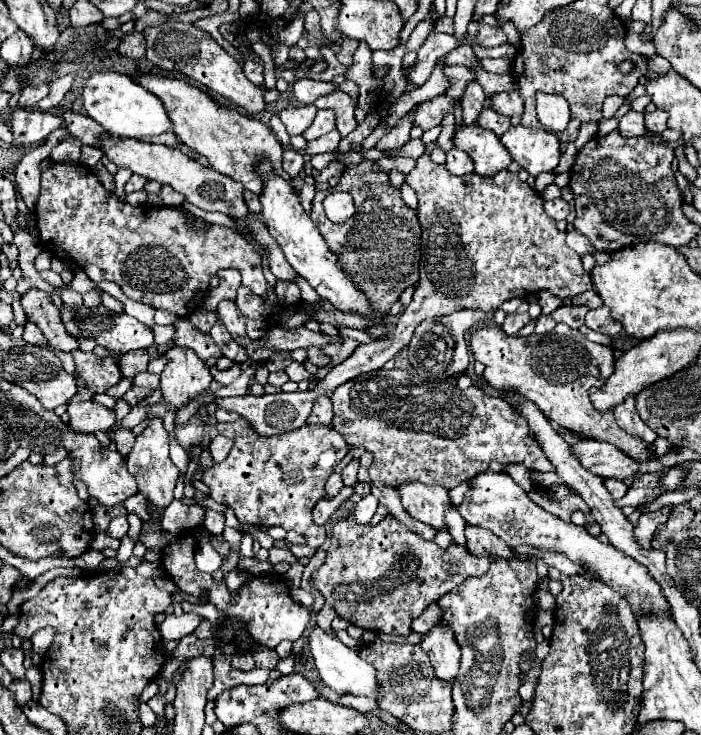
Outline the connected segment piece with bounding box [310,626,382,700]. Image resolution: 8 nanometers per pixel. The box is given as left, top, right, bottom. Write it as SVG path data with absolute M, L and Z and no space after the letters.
M318 626L312 628L312 634L310 634L310 652L314 656L314 664L316 664L318 672L320 672L320 678L334 692L338 692L338 694L350 694L350 696L370 696L370 698L376 698L376 700L382 694L382 688L378 686L378 680L376 680L376 670L368 662L364 662L354 650L350 650L348 646L344 646L336 638L336 634L326 634Z

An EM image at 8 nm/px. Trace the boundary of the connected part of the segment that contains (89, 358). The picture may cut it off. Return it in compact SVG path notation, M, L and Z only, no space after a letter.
M74 350L72 358L76 364L76 372L78 372L76 378L82 380L84 388L94 394L106 392L108 388L116 386L122 380L122 372L114 356L100 358L94 352Z

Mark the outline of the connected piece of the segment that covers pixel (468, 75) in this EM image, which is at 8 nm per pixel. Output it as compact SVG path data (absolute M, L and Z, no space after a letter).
M446 66L444 76L448 78L448 90L444 94L448 94L450 98L460 98L460 94L464 92L464 82L474 80L474 74L466 66Z

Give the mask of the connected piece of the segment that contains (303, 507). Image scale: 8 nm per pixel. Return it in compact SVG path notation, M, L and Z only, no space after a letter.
M246 420L220 424L218 432L222 436L232 438L234 446L222 464L212 464L204 472L202 482L210 488L210 496L220 504L230 506L240 522L254 524L254 526L280 526L284 530L296 530L306 538L306 544L310 548L320 548L326 540L326 526L318 526L312 520L312 508L326 494L324 492L326 480L334 472L336 464L348 452L348 444L344 442L344 438L340 438L340 434L334 428L320 426L320 424L304 424L298 430L266 438L256 434Z

